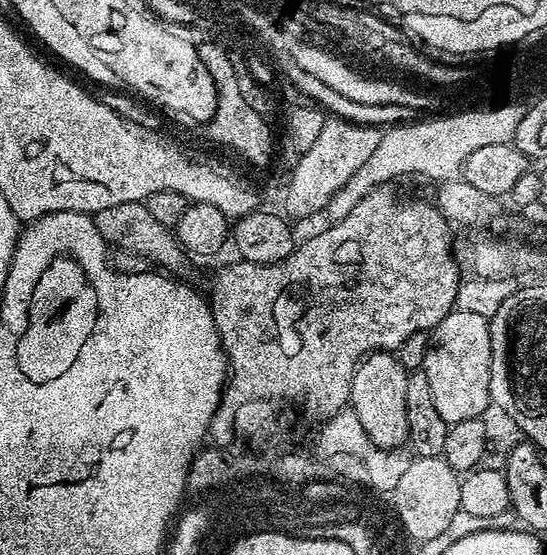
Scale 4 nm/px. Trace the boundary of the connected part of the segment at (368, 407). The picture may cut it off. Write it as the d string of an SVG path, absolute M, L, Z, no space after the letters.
M369 352L356 367L352 379L350 408L361 420L374 447L396 450L408 439L406 426L406 382L409 369L392 352Z

